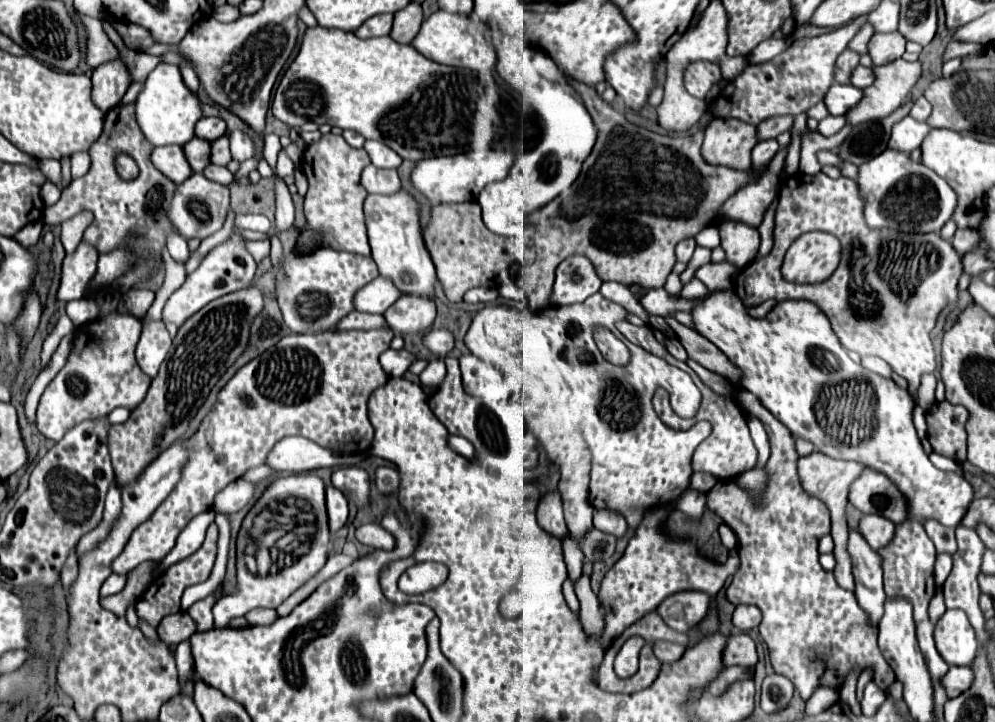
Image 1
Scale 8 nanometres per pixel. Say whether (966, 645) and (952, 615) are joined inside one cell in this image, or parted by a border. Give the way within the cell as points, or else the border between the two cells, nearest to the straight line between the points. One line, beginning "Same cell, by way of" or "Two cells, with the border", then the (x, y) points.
Same cell, by way of (961, 630)

